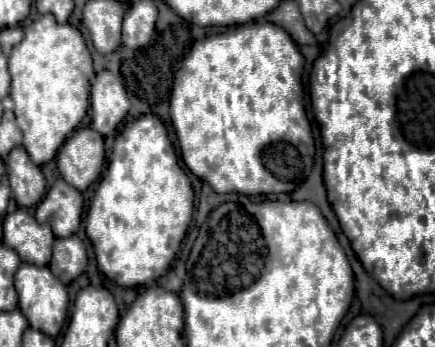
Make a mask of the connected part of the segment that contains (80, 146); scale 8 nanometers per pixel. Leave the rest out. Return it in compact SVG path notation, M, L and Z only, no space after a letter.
M80 128L64 142L56 160L62 178L84 192L102 172L104 138L92 128Z

